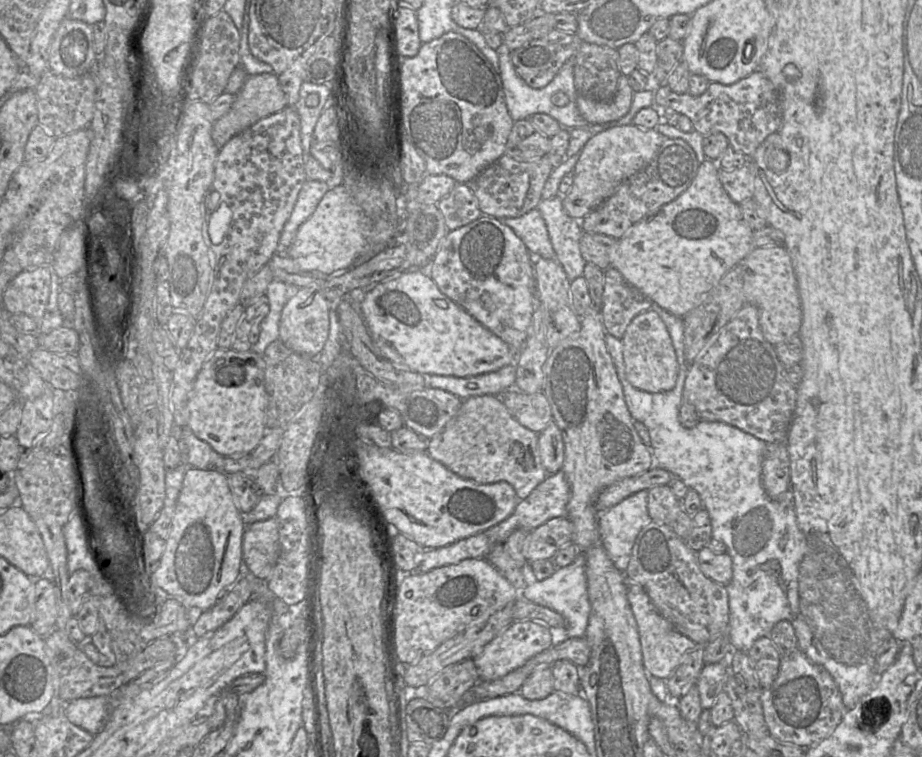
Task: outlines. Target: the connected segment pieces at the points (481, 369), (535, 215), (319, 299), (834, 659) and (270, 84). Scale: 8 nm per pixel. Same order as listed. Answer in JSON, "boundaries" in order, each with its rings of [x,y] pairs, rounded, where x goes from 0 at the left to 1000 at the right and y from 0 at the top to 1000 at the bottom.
{"boundaries":[[[[446,355],[421,371],[411,374],[397,387],[392,400],[390,410],[406,454],[410,458],[413,466],[432,486],[454,493],[457,495],[510,498],[539,490],[557,478],[557,468],[553,458],[543,446],[521,428],[505,410],[480,388],[470,369],[460,361],[460,355]]],[[[577,276],[563,287],[540,291],[556,303],[578,339],[603,342],[592,295],[584,276]]],[[[328,379],[308,403],[303,425],[303,448],[317,464],[333,472],[346,468],[357,441],[357,399],[338,380]]],[[[707,400],[705,408],[721,427],[732,461],[736,490],[729,515],[704,519],[687,511],[678,495],[675,449],[656,441],[656,453],[675,509],[680,539],[685,552],[703,567],[709,594],[709,616],[728,624],[733,633],[739,633],[747,646],[758,653],[771,687],[772,711],[784,716],[794,737],[795,761],[793,769],[786,774],[791,789],[791,844],[794,857],[810,863],[821,844],[835,841],[841,824],[852,819],[861,830],[867,857],[881,876],[900,889],[910,909],[916,935],[925,937],[953,900],[949,867],[957,848],[967,841],[966,835],[945,822],[936,789],[905,738],[898,731],[877,721],[866,695],[859,647],[854,647],[843,659],[836,659],[831,653],[825,627],[832,585],[784,557],[758,556],[754,564],[747,567],[738,560],[736,543],[748,483],[742,468],[741,420],[723,412],[711,400]]],[[[284,96],[269,100],[249,145],[231,162],[230,184],[236,196],[241,196],[253,180],[273,166],[280,159],[303,148],[311,141],[311,129],[300,100],[295,96]]]]}

